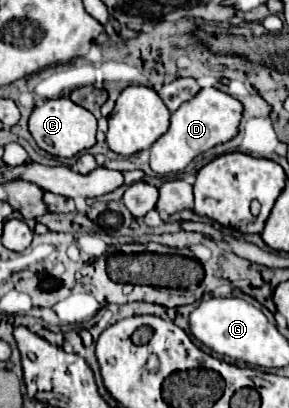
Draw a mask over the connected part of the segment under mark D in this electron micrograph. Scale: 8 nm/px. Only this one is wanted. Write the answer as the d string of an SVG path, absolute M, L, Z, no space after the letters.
M200 88L200 92L184 102L172 116L170 116L170 128L166 134L162 134L150 150L150 168L164 176L172 172L182 172L190 160L206 150L210 150L216 144L228 142L238 132L238 122L242 116L242 104L232 98L230 94L218 90L218 88Z

